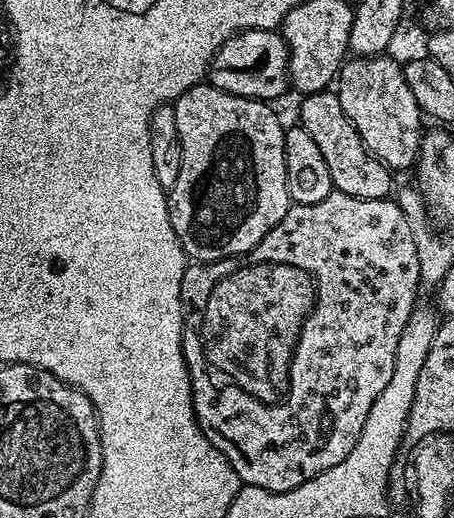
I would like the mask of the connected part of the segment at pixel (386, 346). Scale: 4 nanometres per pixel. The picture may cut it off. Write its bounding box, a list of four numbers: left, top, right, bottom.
[181,189,422,492]

